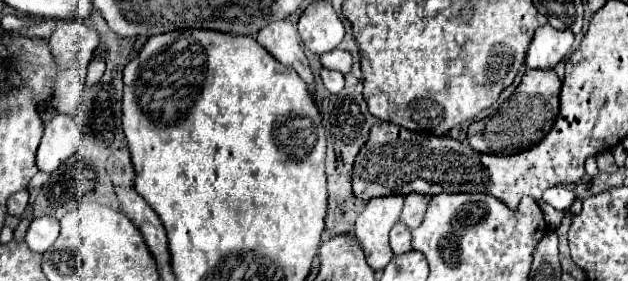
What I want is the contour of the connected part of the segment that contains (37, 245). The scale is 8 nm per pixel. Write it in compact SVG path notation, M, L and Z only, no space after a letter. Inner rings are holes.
M36 217L26 233L26 243L32 251L44 253L58 239L58 221L52 217Z

